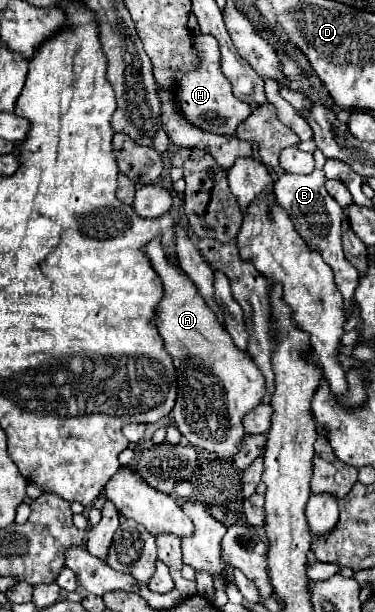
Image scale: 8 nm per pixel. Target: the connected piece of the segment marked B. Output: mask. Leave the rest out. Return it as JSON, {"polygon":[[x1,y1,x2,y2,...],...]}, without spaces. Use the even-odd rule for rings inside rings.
{"polygon":[[315,169,309,175,293,175,293,173,283,173,275,181,275,199,277,203,285,209,285,213,293,219,293,225,297,233,305,239,305,243,317,251,325,263,333,269,335,273,335,283,345,299,345,313,349,313,353,293,357,289,357,271,355,267,345,259,343,249,341,249,341,223,343,223,343,207,337,205,337,201,327,193,325,189,325,173]]}

